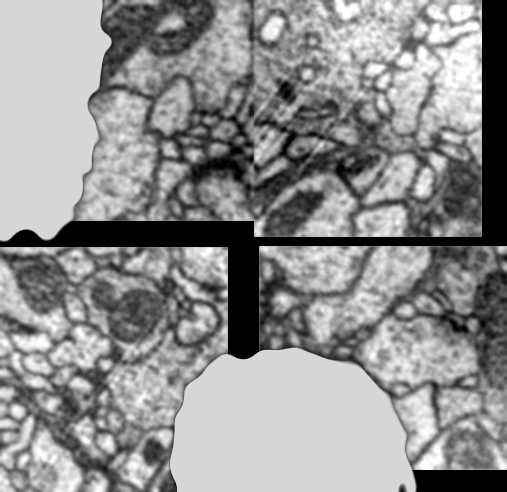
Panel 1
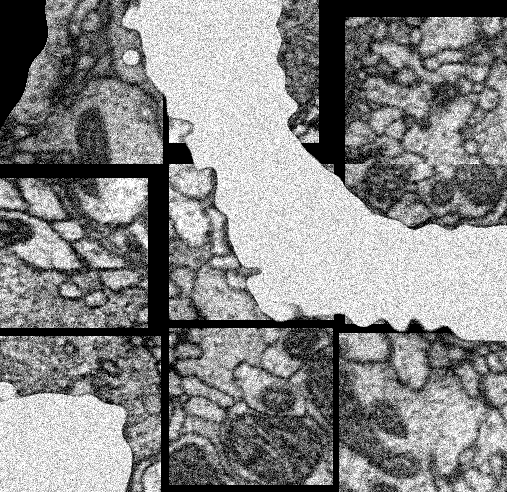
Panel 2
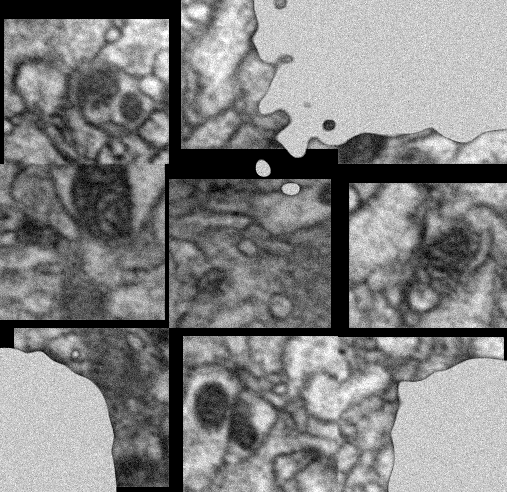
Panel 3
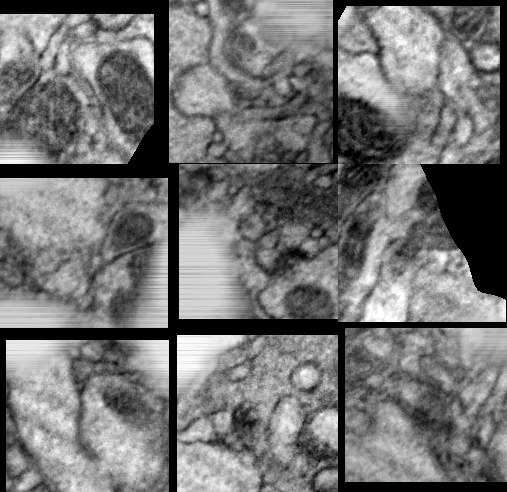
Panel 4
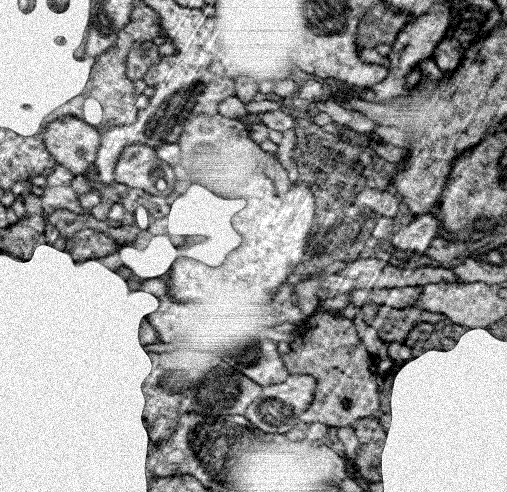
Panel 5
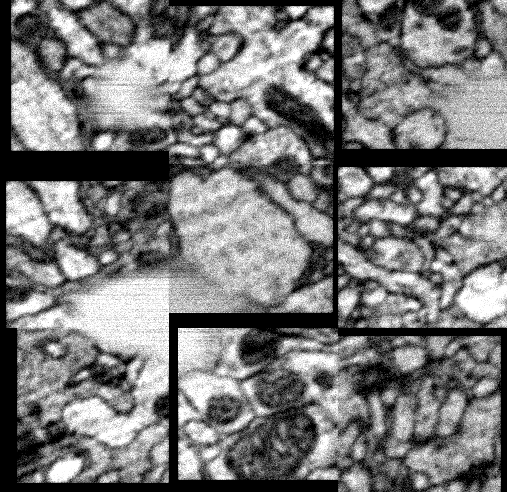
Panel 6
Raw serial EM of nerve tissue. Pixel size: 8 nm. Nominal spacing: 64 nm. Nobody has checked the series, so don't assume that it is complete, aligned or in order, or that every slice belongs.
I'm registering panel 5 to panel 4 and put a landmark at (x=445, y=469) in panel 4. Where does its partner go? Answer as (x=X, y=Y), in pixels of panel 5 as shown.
(x=279, y=289)

